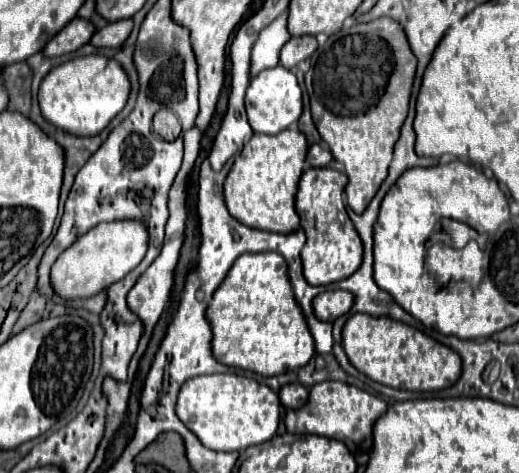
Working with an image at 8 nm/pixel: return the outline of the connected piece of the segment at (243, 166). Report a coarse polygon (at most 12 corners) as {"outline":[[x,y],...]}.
{"outline":[[297,128],[253,134],[223,196],[267,232],[299,228],[295,188],[307,140]]}

